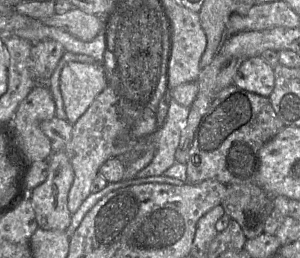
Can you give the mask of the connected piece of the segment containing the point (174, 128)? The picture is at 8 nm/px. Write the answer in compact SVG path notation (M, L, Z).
M174 99L170 101L164 124L145 138L152 142L156 152L152 161L139 171L137 177L163 175L168 168L176 163L175 152L188 115L189 107L182 106Z

